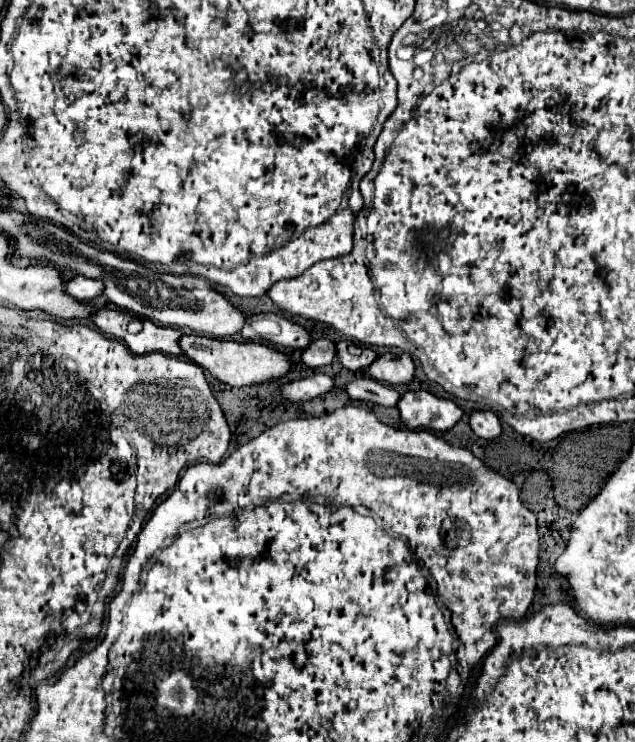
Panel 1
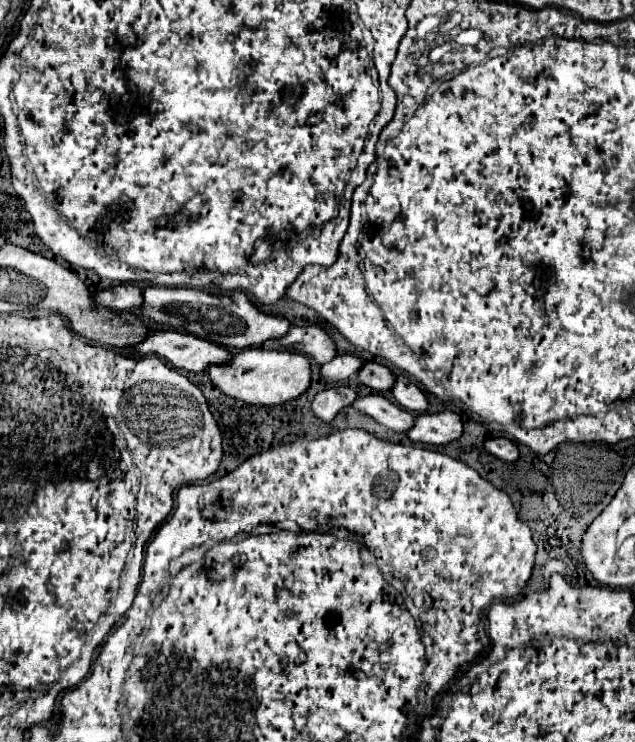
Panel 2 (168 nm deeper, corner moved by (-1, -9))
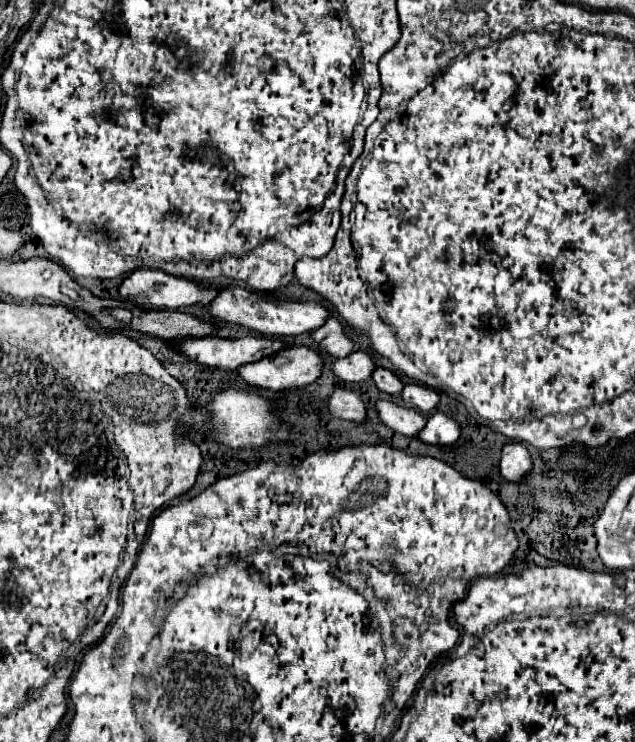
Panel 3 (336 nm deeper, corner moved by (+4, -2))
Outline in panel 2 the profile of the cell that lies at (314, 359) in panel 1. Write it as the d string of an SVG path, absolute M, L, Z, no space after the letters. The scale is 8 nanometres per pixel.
M345 354L345 356L335 356L329 364L321 366L321 374L329 380L347 380L349 376L357 374L363 366L363 360L353 356L353 354Z

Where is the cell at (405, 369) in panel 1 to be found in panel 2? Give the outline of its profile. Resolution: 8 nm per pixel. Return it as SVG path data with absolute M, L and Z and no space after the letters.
M397 378L391 392L397 398L397 402L411 412L425 412L429 406L427 396L417 388L417 384L409 382L407 378L405 378L405 384L403 384L403 378Z

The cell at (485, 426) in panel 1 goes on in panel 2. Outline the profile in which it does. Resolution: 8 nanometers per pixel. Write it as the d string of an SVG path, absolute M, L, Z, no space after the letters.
M491 438L485 442L487 452L491 452L493 456L497 456L503 462L517 462L519 460L519 448L515 442L507 440L507 438Z

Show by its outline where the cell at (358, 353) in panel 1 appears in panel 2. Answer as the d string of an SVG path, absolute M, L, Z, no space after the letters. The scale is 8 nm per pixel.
M365 362L363 370L359 372L359 380L377 392L391 390L395 384L395 376L383 364L377 362Z

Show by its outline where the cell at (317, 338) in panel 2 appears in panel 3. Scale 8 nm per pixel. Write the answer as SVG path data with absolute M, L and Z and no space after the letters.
M328 317L322 327L310 331L310 337L316 341L316 345L320 345L320 349L324 349L328 355L336 359L346 357L358 349L354 341L344 335L342 323L336 317Z

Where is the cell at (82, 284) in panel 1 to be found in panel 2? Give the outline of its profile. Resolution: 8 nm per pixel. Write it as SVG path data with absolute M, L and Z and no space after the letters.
M121 284L117 288L103 290L95 296L99 304L105 304L107 308L113 310L129 310L129 308L139 308L143 304L143 288L131 286L131 284Z

